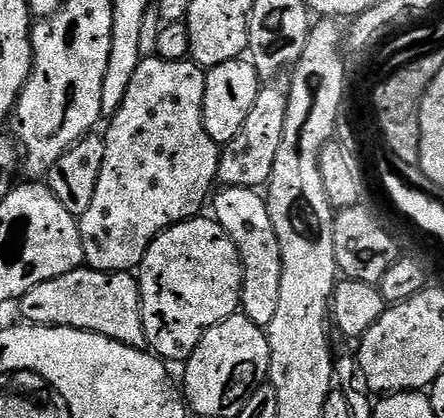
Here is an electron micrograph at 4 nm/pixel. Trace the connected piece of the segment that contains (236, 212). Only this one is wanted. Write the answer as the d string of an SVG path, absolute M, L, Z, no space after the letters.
M225 186L214 195L213 206L214 202L213 217L221 224L221 228L225 228L229 240L233 240L243 265L243 287L239 301L241 312L246 318L253 320L253 324L266 328L269 320L273 320L277 312L277 303L281 296L281 272L283 271L281 244L277 244L277 232L273 228L273 220L269 220L267 199L258 189L249 186Z

